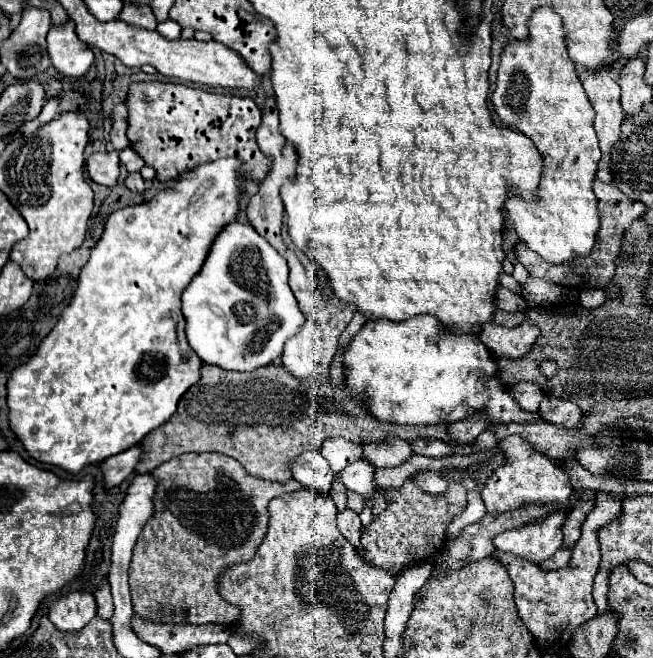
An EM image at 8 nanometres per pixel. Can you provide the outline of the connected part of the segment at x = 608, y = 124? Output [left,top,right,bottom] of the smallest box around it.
[579,68,623,154]

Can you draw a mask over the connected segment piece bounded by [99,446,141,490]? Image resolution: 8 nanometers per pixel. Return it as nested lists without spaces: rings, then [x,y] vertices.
[[[133,446],[117,456],[107,458],[105,462],[101,462],[99,468],[103,472],[103,486],[109,490],[109,488],[119,486],[125,478],[129,478],[129,474],[133,474],[133,470],[135,470],[135,464],[139,462],[139,456],[141,456],[139,446]]]

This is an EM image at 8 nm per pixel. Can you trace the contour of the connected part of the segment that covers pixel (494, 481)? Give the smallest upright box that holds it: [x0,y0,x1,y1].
[483,436,573,514]

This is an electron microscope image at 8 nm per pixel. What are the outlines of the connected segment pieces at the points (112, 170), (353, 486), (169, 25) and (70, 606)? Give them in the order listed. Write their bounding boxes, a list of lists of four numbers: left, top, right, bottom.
[[87,152,119,186],[337,460,375,498],[157,20,181,40],[49,590,97,632]]

